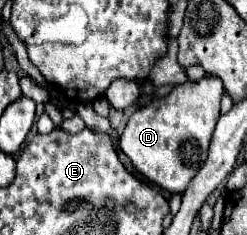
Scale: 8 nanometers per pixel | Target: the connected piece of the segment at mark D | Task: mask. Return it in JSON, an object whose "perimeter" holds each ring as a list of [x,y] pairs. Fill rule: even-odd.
{"perimeter":[[[207,75],[201,81],[185,81],[167,97],[153,99],[135,111],[121,135],[121,151],[133,161],[135,169],[169,193],[183,193],[207,159],[209,141],[219,119],[223,85],[219,77]]]}

